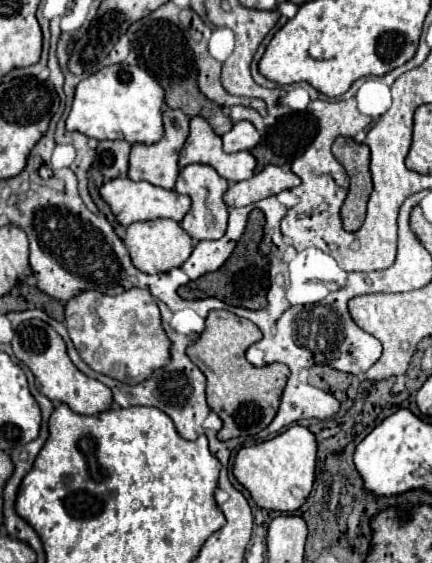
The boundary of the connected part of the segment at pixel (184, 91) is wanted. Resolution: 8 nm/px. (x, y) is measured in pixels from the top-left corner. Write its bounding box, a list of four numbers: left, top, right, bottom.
[131,16,233,136]

